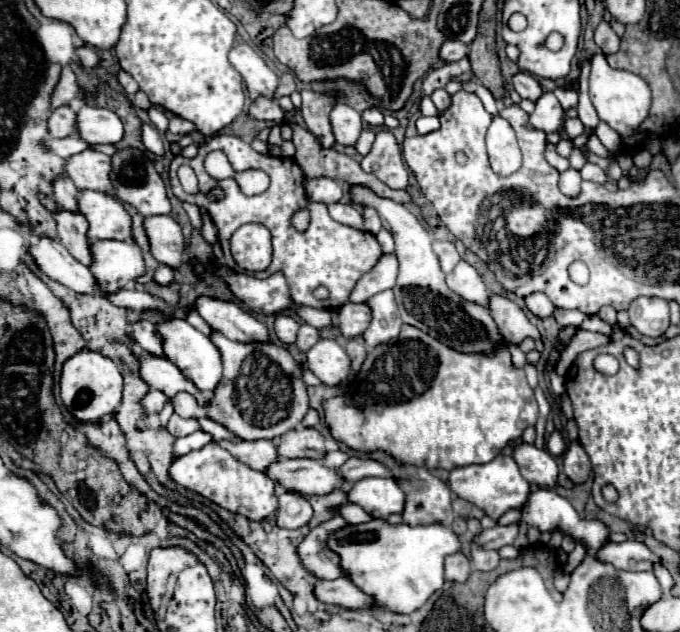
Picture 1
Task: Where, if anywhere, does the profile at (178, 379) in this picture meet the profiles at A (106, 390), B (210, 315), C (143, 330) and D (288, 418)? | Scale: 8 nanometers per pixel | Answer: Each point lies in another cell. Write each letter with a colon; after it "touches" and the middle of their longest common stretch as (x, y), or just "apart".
A: apart
B: apart
C: touches (154, 355)
D: touches (209, 403)

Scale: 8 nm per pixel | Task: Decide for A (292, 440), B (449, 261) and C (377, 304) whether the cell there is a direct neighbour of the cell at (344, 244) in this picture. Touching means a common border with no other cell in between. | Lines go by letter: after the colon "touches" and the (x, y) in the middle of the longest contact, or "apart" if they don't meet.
A: apart
B: apart
C: apart

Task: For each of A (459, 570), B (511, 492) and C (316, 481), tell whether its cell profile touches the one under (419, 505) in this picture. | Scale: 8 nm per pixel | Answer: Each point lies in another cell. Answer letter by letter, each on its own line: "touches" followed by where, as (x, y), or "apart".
A: apart
B: touches (449, 487)
C: apart

